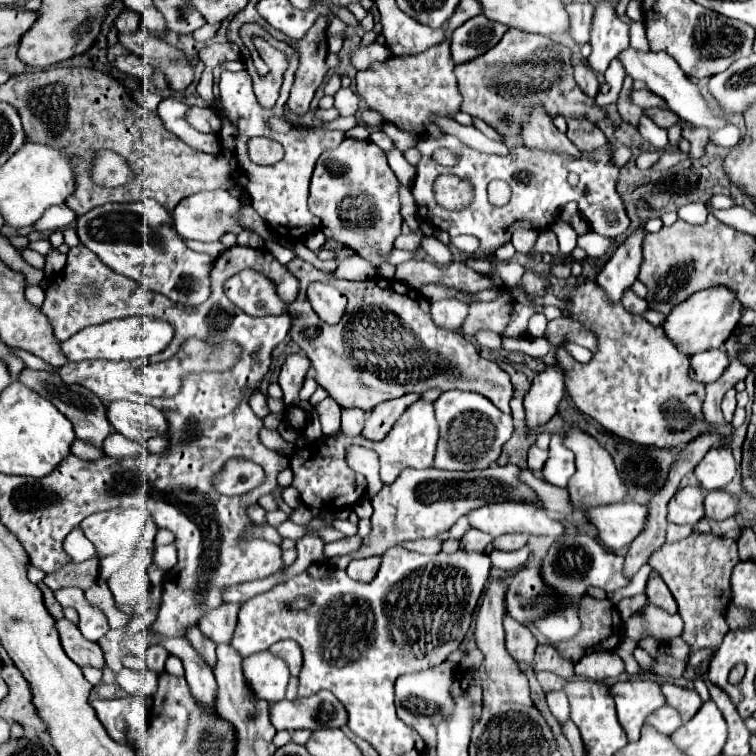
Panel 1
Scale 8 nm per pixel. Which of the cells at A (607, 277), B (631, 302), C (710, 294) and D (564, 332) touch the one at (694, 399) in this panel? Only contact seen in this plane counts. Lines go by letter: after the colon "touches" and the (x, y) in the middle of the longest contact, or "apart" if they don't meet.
A: touches (603, 295)
B: touches (629, 311)
C: touches (674, 343)
D: touches (590, 330)

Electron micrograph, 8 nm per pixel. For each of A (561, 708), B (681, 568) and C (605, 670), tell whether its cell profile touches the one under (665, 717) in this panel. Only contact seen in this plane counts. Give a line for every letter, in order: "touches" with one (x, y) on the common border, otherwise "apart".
A: apart
B: apart
C: apart

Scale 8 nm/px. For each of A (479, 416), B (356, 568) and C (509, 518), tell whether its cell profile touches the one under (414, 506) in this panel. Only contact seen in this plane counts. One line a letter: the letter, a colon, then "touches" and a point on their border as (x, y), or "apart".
A: touches (462, 470)
B: touches (361, 558)
C: touches (504, 500)

